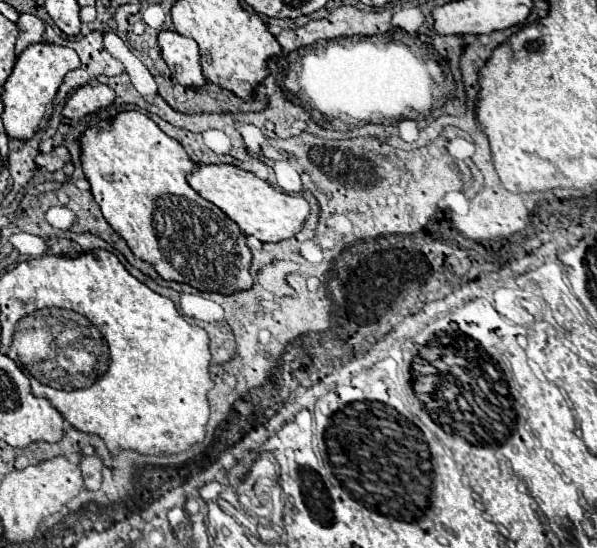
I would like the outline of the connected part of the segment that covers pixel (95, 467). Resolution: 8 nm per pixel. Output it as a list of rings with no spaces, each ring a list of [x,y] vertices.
[[[93,454],[93,456],[83,456],[81,462],[81,472],[83,472],[83,480],[85,480],[85,486],[89,490],[97,490],[101,486],[101,470],[103,470],[103,460]]]

